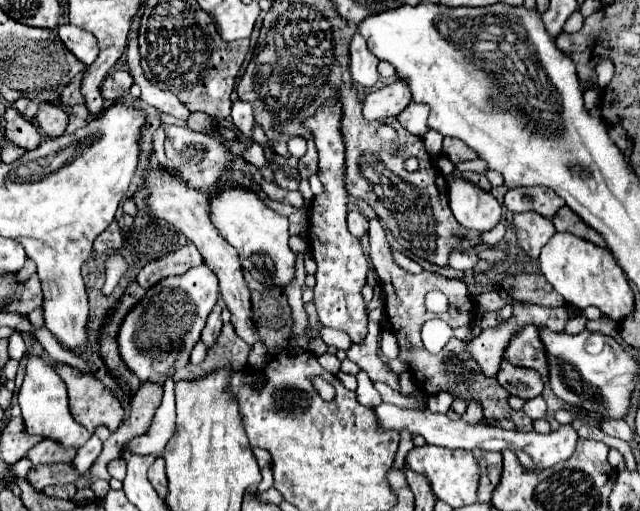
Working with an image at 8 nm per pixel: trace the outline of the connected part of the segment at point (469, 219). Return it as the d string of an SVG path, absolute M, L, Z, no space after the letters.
M447 176L447 184L449 206L461 226L465 226L467 230L487 232L499 222L501 204L491 192L459 176Z

